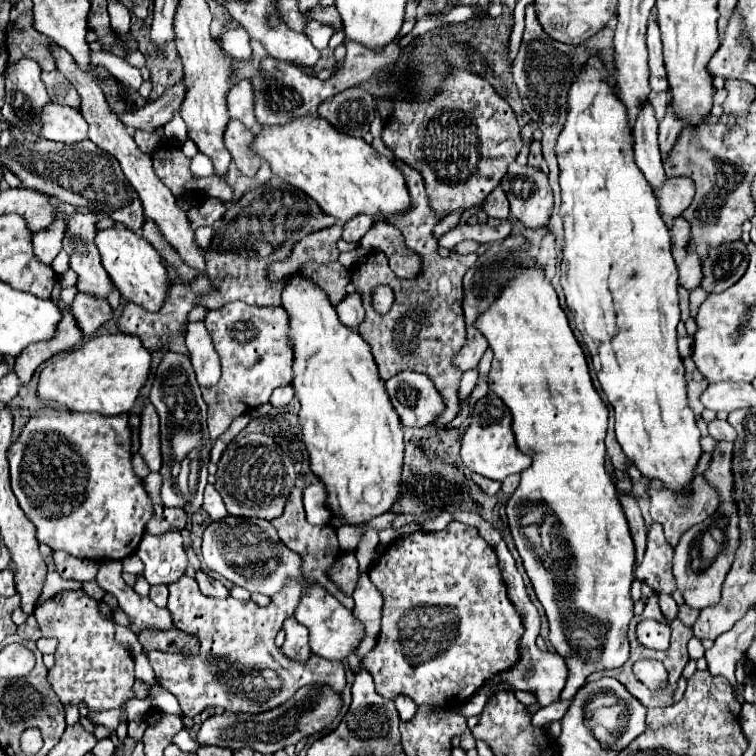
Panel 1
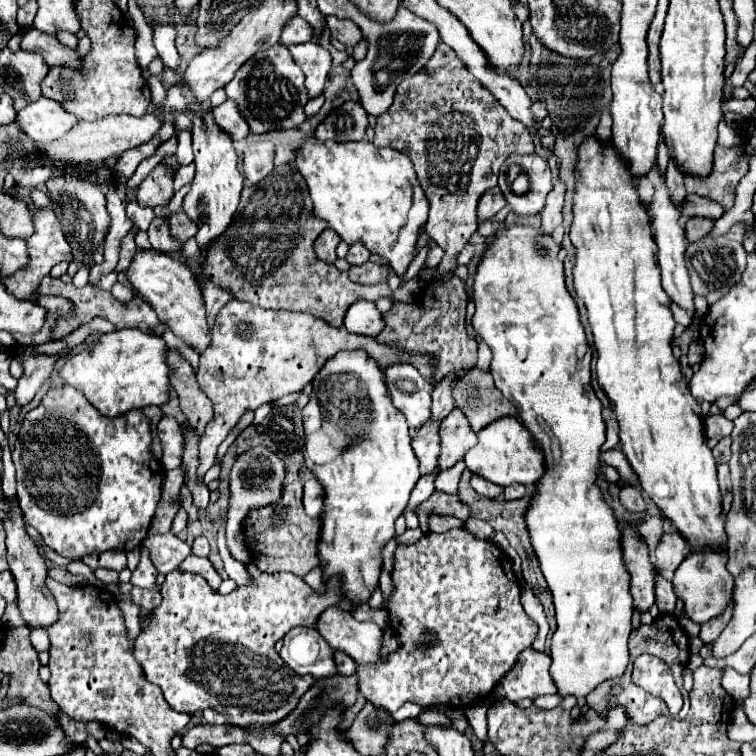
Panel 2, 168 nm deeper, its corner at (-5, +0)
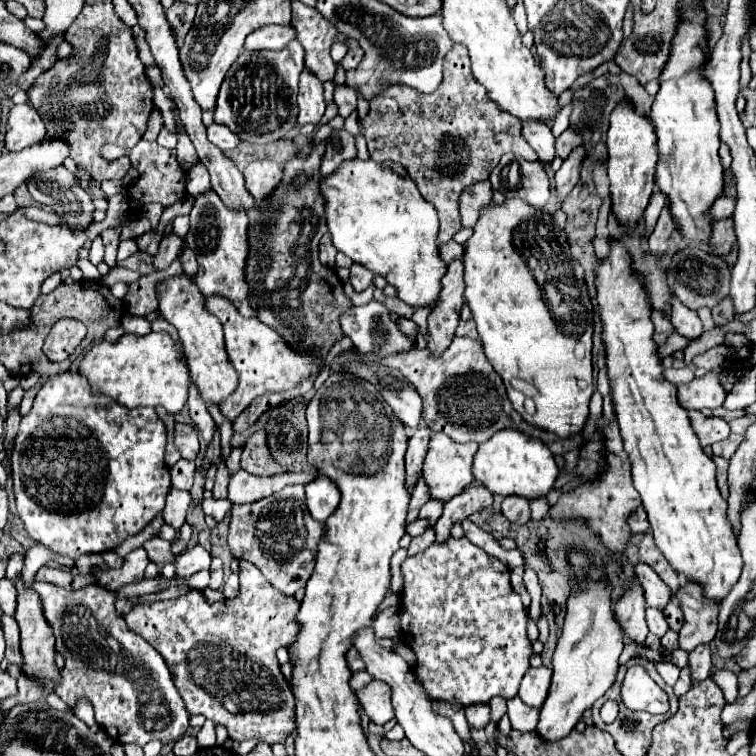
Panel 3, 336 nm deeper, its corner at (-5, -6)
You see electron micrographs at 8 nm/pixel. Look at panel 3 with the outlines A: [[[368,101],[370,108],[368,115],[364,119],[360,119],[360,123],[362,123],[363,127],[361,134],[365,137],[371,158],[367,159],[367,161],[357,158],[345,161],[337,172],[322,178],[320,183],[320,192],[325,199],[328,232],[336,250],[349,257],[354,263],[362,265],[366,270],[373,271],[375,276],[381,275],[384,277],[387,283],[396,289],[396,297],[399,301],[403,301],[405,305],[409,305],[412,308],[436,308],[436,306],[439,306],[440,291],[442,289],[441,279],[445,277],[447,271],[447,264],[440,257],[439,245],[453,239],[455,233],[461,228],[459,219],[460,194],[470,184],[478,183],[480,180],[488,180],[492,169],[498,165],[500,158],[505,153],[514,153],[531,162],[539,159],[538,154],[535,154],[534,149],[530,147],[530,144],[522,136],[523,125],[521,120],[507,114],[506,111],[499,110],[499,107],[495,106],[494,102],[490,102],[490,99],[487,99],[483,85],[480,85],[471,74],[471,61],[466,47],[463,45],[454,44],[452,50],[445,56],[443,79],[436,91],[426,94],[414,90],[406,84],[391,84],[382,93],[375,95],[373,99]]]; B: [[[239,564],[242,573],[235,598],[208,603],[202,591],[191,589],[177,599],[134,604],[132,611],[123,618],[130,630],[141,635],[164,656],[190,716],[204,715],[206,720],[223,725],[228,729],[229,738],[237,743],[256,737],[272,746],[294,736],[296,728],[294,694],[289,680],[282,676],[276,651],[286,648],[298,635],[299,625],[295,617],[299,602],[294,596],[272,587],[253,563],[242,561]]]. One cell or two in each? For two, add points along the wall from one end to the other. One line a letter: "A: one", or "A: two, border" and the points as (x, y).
A: two, border (371, 158), (378, 162), (397, 162), (406, 171), (436, 212), (439, 244)
B: one

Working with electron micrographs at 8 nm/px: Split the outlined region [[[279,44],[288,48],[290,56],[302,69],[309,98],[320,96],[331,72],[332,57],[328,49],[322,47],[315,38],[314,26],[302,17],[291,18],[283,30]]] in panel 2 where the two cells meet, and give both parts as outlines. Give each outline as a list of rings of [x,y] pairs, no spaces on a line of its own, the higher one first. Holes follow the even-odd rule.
[[[293,17],[285,30],[283,30],[282,36],[279,39],[279,44],[293,45],[308,43],[315,40],[315,29],[311,23],[302,19],[302,17]]]
[[[317,39],[302,44],[286,44],[286,48],[305,75],[309,98],[320,96],[332,67],[332,57],[328,49],[322,47]]]

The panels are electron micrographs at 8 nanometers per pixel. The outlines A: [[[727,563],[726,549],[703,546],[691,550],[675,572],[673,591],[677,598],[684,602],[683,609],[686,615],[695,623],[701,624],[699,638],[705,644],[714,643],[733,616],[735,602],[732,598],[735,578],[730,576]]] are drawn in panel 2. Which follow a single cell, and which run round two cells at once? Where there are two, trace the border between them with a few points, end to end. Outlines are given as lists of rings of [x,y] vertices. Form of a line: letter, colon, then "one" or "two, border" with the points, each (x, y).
A: two, border (732, 599), (720, 613), (701, 624)

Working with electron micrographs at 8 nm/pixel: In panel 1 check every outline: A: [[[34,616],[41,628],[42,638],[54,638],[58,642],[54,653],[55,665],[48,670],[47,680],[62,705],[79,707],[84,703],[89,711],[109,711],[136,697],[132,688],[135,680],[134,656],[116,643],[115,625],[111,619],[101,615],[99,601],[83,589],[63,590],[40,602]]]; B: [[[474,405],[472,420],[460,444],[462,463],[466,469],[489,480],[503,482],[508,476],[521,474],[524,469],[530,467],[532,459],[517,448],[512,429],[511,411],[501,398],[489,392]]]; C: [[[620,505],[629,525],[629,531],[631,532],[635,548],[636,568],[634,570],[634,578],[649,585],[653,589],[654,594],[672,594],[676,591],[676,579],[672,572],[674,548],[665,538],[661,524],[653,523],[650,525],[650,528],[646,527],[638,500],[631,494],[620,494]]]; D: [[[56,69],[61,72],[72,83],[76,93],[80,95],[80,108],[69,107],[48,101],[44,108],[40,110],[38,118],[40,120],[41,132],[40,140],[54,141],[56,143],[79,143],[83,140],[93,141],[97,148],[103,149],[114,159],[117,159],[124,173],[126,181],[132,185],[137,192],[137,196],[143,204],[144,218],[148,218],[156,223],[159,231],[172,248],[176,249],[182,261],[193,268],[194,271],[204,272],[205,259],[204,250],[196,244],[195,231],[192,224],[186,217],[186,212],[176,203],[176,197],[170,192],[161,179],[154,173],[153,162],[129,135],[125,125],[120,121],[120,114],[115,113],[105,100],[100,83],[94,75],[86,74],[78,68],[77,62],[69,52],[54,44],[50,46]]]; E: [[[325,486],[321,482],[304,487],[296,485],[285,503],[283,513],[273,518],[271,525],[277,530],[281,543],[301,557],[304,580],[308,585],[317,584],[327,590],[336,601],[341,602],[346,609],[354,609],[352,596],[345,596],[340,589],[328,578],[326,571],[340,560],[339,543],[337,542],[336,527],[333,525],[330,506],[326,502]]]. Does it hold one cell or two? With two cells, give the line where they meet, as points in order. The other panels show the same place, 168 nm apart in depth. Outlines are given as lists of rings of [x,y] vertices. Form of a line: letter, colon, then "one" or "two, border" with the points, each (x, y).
A: one
B: one
C: two, border (648, 528), (644, 553), (638, 566)
D: two, border (80, 108), (79, 110), (88, 124), (88, 139)
E: two, border (302, 487), (301, 499), (305, 518), (311, 524), (331, 523)

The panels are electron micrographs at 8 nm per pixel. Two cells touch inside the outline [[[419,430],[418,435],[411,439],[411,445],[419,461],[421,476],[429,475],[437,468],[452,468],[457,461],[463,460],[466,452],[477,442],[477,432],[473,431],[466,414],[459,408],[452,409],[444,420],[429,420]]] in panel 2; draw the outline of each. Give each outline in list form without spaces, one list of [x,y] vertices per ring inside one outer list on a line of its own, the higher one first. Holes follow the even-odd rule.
[[[454,408],[440,424],[441,454],[437,468],[447,470],[463,460],[469,449],[476,446],[477,432],[473,431],[462,409]]]
[[[429,420],[419,429],[418,435],[411,439],[421,476],[429,475],[437,469],[438,457],[441,454],[440,424],[441,420]]]

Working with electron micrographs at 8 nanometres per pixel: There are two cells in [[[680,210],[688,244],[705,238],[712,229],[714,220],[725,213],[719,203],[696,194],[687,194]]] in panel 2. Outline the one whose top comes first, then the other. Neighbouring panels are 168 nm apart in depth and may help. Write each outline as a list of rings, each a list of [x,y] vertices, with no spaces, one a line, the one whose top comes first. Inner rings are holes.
[[[687,194],[680,210],[682,221],[690,219],[690,217],[707,217],[715,220],[725,213],[719,203],[696,194]]]
[[[690,217],[682,221],[688,244],[702,240],[714,225],[713,219],[707,217]]]

